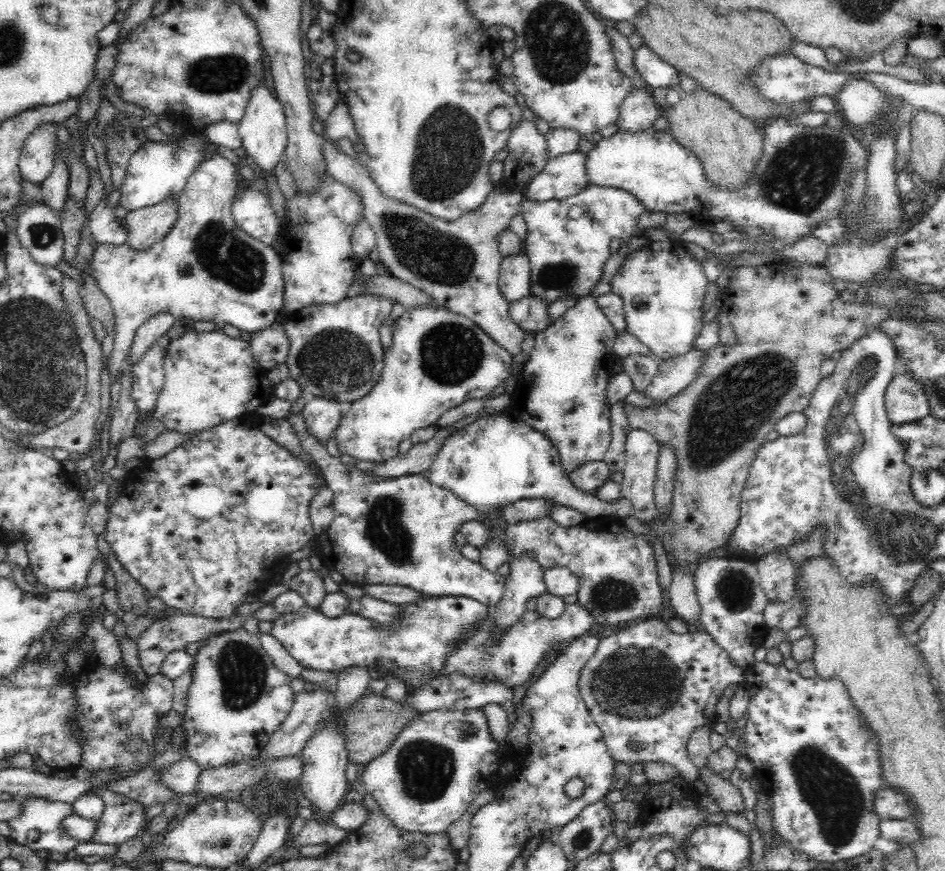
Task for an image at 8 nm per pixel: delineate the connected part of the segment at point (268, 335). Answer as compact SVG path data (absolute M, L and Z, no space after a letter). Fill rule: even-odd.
M272 325L252 333L249 343L256 362L264 371L285 363L289 346L281 326Z

